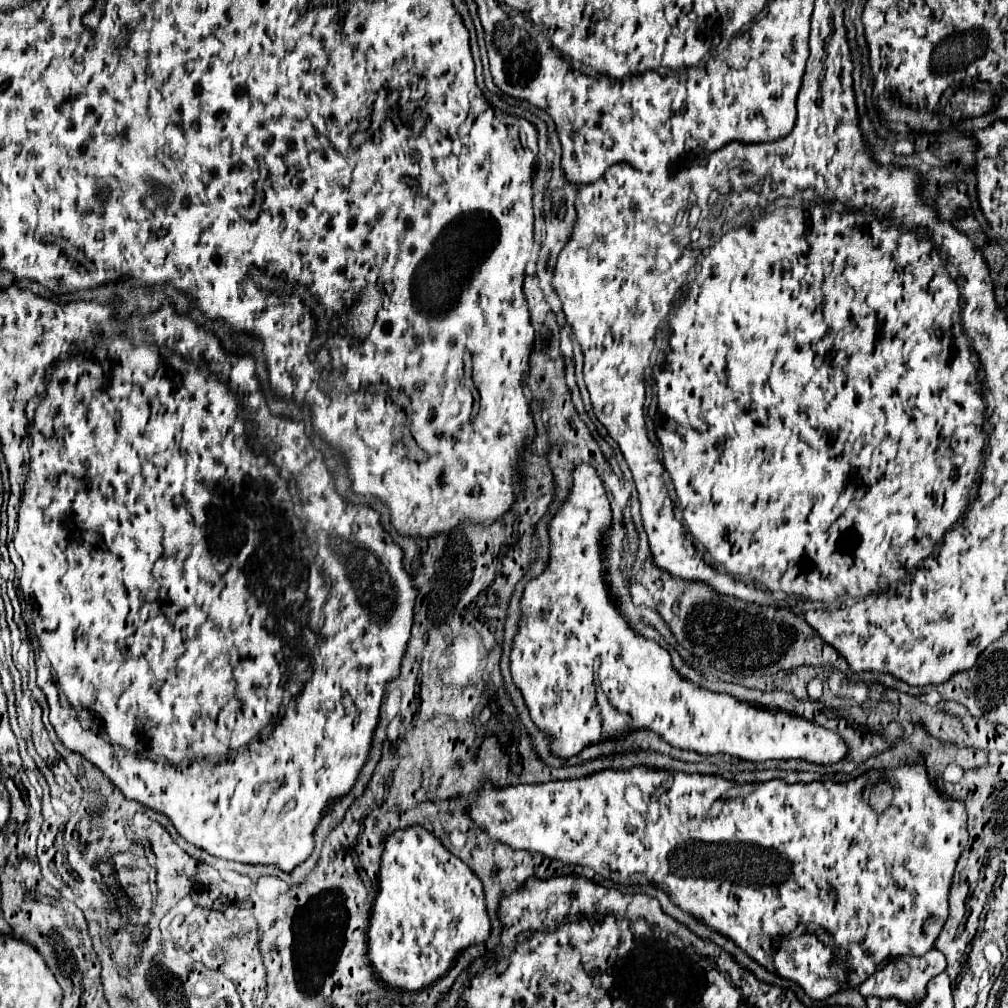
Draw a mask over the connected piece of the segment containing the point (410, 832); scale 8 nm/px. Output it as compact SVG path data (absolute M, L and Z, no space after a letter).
M420 825L390 833L382 853L378 895L368 921L368 961L374 975L390 987L402 991L420 991L438 981L470 945L478 945L490 937L492 921L484 901L484 887L478 877L460 877L460 859L452 855L442 841Z

